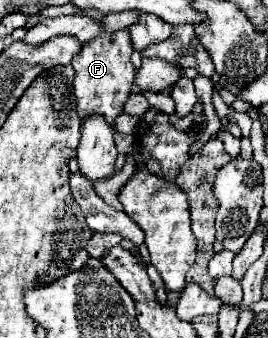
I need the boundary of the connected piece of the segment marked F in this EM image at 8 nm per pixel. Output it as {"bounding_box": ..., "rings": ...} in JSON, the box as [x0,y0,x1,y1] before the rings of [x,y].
{"bounding_box":[72,32,134,126],"rings":[[[100,32],[100,36],[92,38],[82,50],[74,56],[72,68],[76,72],[74,78],[74,98],[76,98],[76,112],[84,122],[88,116],[104,116],[104,120],[114,126],[114,120],[124,112],[124,104],[132,92],[134,84],[134,66],[130,62],[132,42],[130,32]]]}

